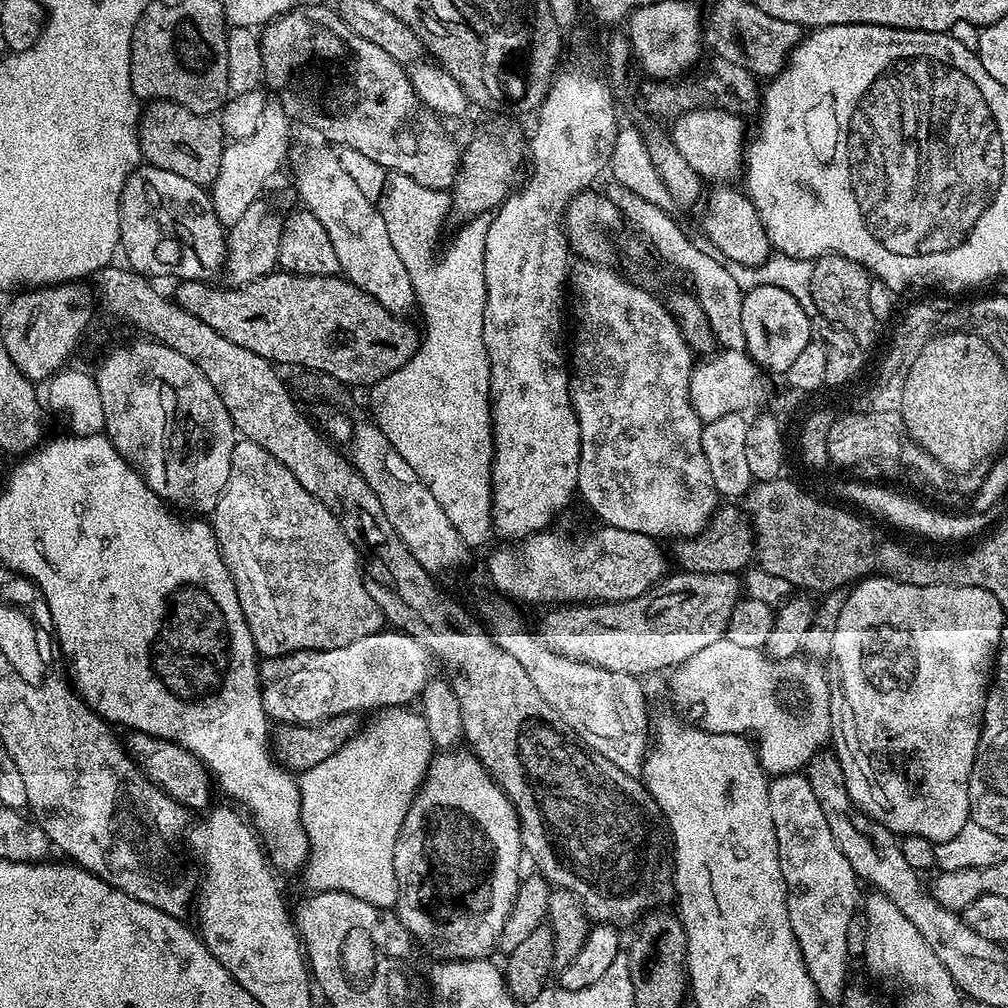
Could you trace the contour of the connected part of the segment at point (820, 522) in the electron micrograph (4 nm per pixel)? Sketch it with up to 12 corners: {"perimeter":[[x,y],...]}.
{"perimeter":[[791,478],[742,508],[758,567],[808,594],[871,573],[878,536]]}

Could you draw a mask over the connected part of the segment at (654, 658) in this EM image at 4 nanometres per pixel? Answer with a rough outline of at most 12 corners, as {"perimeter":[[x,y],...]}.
{"perimeter":[[676,570],[549,607],[552,652],[644,678],[725,639],[742,584]]}

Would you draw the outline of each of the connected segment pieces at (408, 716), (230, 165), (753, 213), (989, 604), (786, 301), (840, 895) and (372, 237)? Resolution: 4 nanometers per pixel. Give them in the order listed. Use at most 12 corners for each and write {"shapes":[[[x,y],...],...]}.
{"shapes":[[[408,706],[298,776],[302,877],[388,910],[434,755]],[[268,106],[254,134],[225,143],[210,185],[221,224],[265,195],[288,156],[289,113]],[[713,187],[703,235],[725,261],[762,265],[772,254],[752,200]],[[883,574],[832,656],[850,798],[933,842],[968,779],[1005,627],[978,586]],[[781,286],[744,292],[743,351],[783,374],[813,317]],[[807,775],[771,777],[788,913],[821,1001],[850,984],[857,874]],[[340,152],[296,168],[341,273],[395,316],[417,307],[377,205]]]}

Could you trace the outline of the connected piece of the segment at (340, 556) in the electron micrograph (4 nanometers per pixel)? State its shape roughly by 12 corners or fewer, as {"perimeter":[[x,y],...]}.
{"perimeter":[[243,438],[210,532],[261,657],[385,627],[362,552]]}

